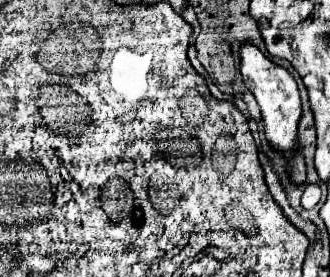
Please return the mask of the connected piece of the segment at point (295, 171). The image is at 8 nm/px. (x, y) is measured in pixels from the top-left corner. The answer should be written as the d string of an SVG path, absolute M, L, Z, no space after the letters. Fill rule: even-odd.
M241 44L241 76L249 92L255 96L259 108L261 108L261 118L265 126L265 138L269 146L281 154L283 160L287 160L287 174L289 182L295 186L305 184L305 158L303 150L299 146L297 138L297 128L301 120L301 98L297 90L295 78L279 64L271 62L265 54L259 52L253 44Z

